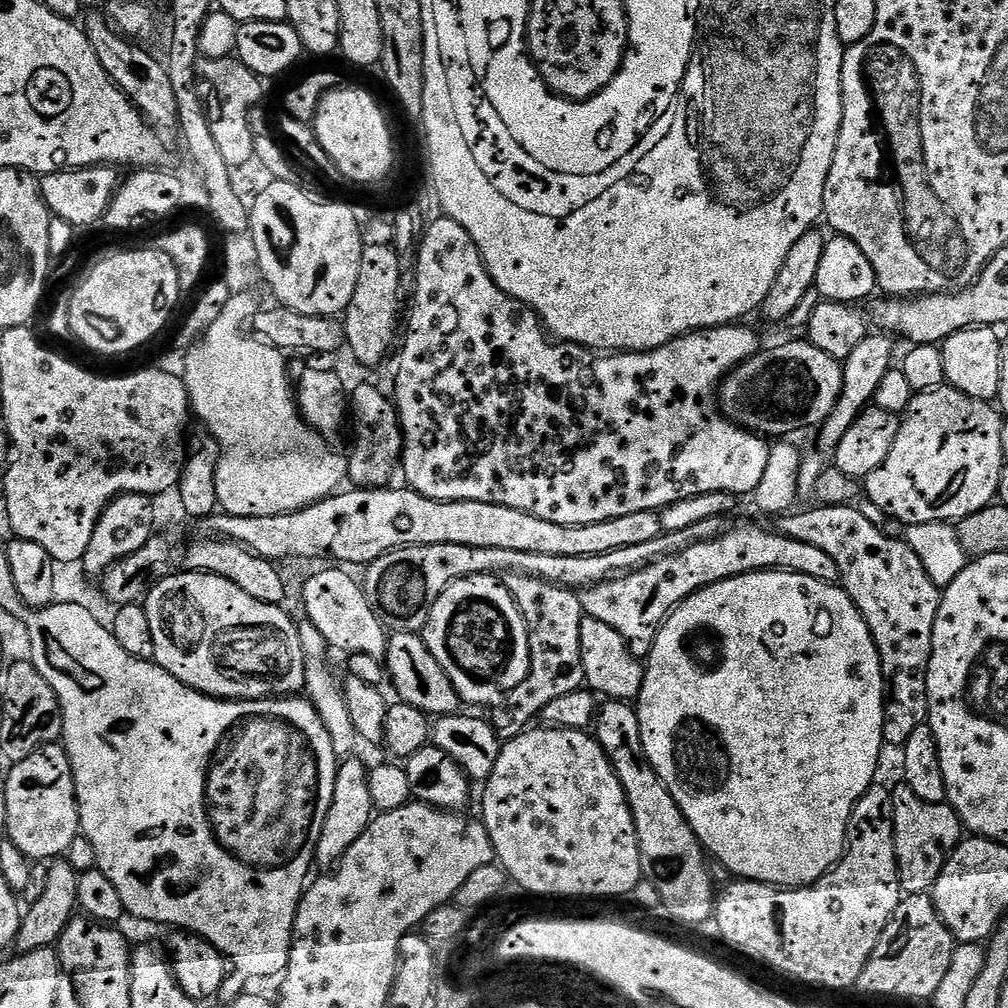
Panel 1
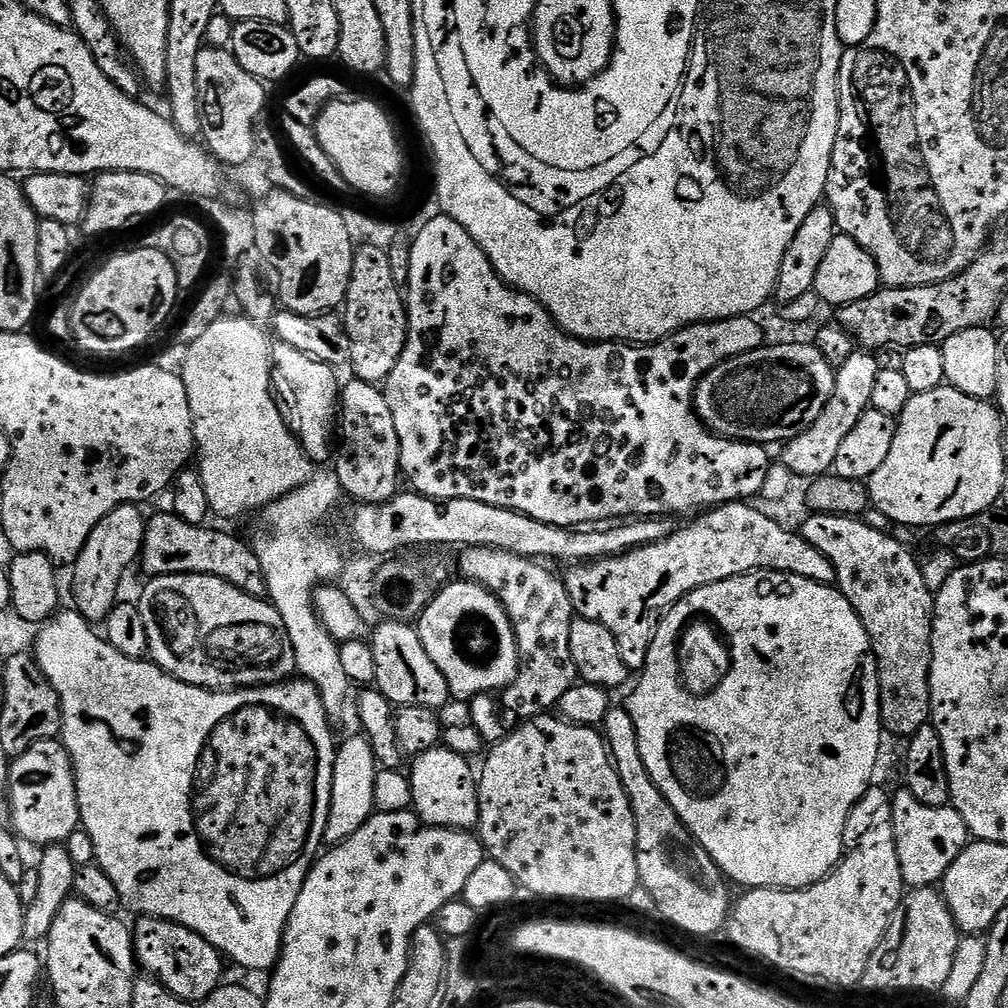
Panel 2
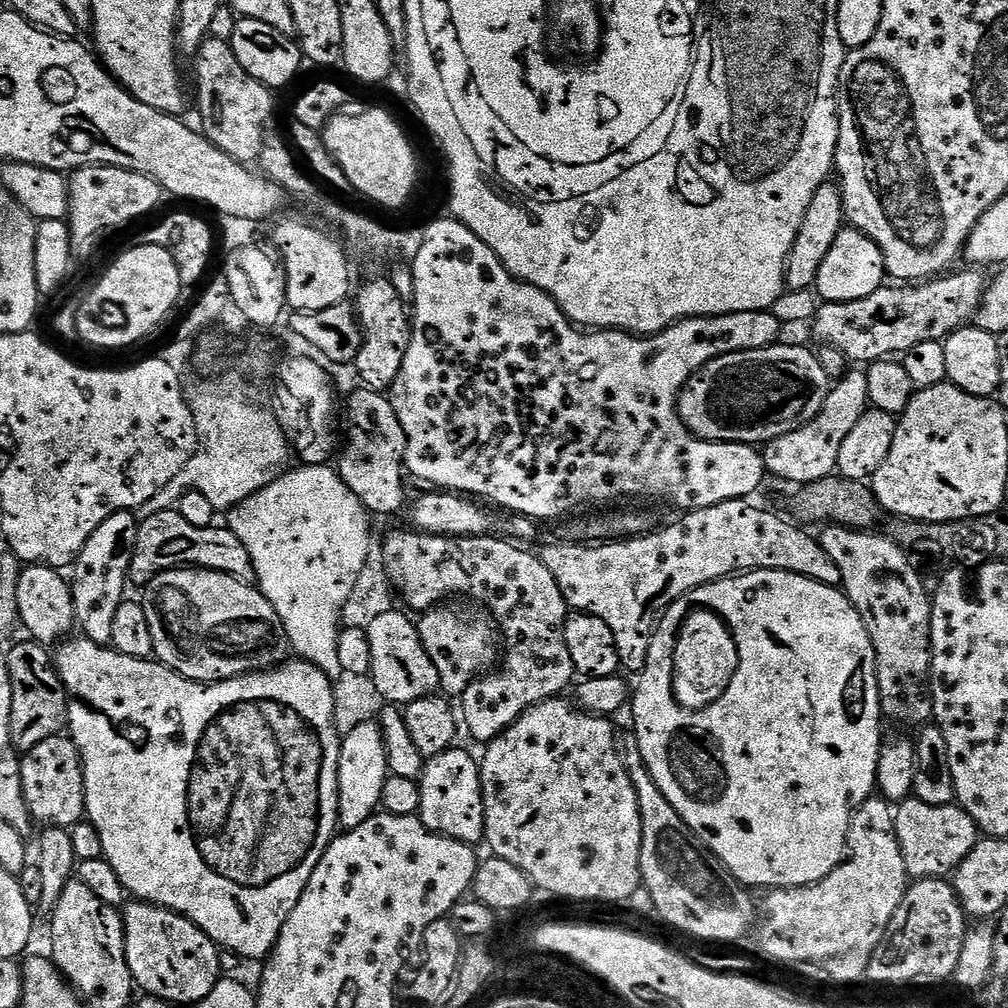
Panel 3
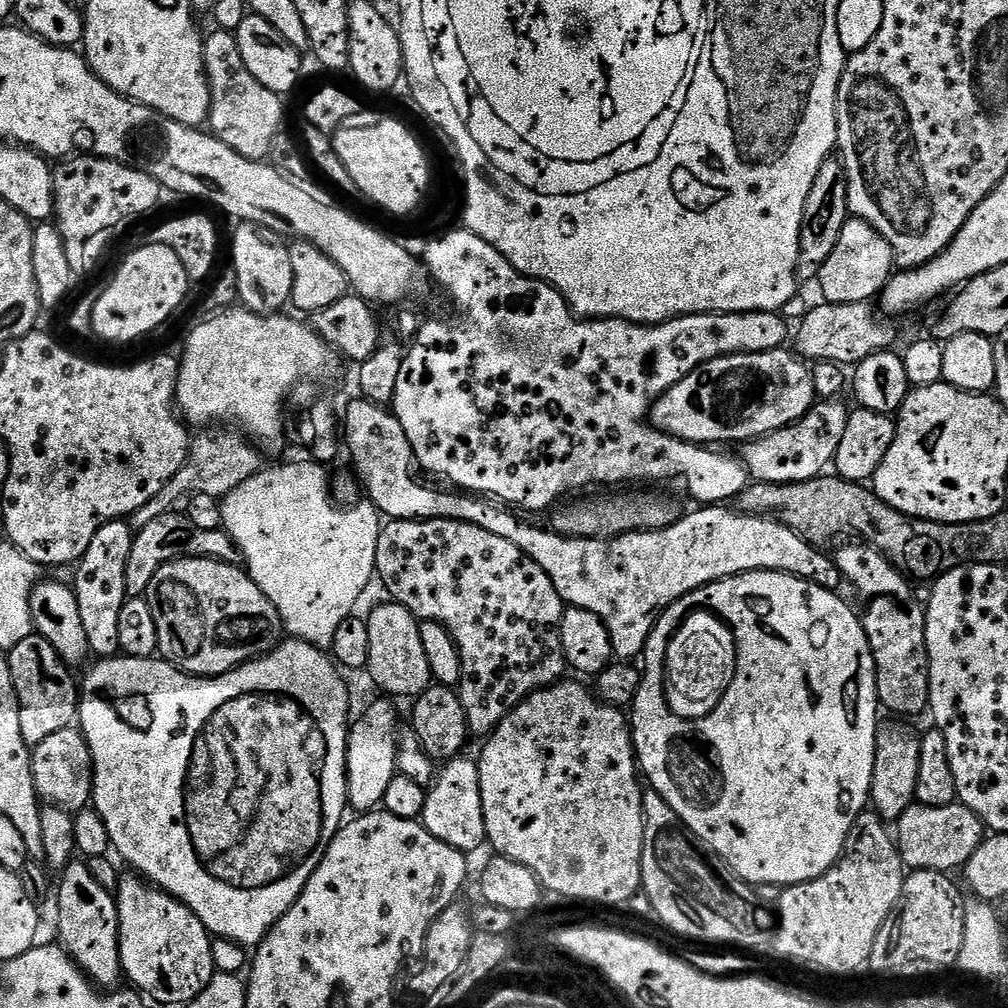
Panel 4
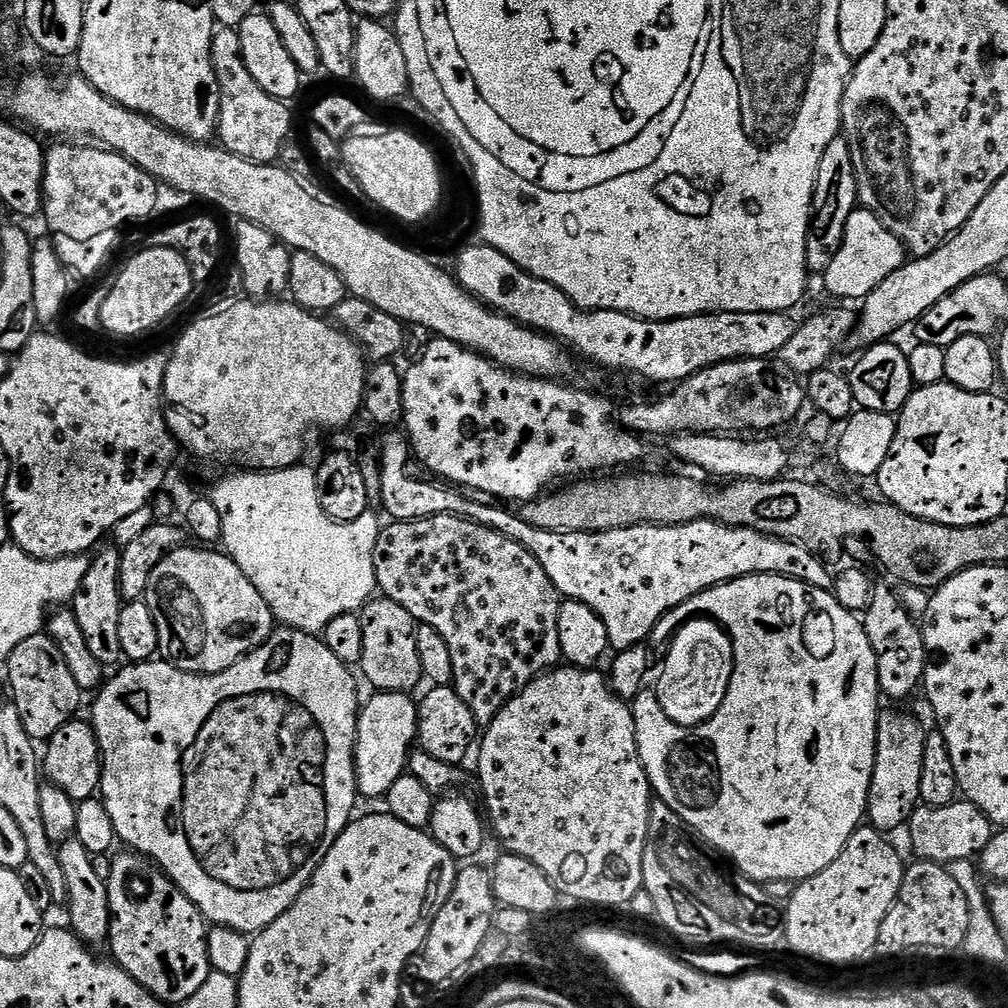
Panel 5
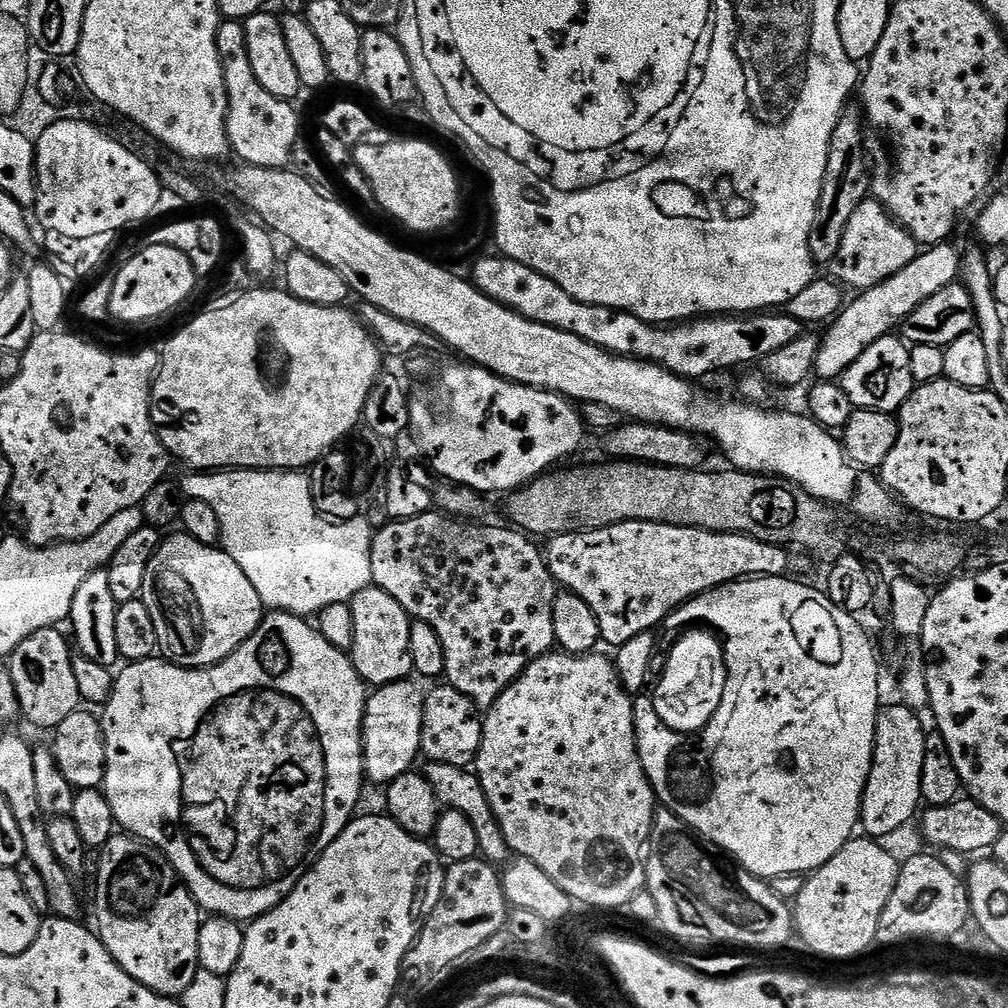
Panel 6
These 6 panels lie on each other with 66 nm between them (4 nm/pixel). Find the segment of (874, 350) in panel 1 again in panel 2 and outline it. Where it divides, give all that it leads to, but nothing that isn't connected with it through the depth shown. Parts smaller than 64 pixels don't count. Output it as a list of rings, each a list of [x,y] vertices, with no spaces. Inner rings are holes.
[[[868,350],[852,351],[850,358],[846,358],[846,362],[835,369],[834,394],[830,394],[830,402],[826,402],[822,414],[818,414],[818,418],[805,432],[783,445],[782,463],[791,470],[793,477],[815,478],[835,469],[842,441],[849,436],[850,430],[854,430],[858,418],[862,418],[862,414],[872,407],[874,381],[878,379],[882,367],[881,361],[876,361],[872,356],[875,355]]]

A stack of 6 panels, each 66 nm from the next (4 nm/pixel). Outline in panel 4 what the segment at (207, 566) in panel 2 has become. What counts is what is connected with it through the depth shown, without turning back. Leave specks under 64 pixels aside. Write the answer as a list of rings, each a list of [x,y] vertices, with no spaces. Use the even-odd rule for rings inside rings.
[[[174,513],[157,514],[154,522],[150,522],[150,526],[139,529],[132,537],[132,549],[130,550],[130,558],[126,562],[126,590],[128,596],[132,598],[140,598],[145,595],[150,586],[150,578],[154,578],[154,574],[158,574],[158,570],[163,564],[168,564],[171,560],[185,560],[186,558],[206,558],[207,560],[217,560],[223,564],[239,565],[241,563],[240,549],[223,530],[198,530],[198,526],[194,526],[194,522],[188,520],[187,515],[180,514],[175,516]]]

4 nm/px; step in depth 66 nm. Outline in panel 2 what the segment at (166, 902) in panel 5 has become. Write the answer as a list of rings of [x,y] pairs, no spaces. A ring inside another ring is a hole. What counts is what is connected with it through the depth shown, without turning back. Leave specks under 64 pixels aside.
[[[144,918],[139,922],[141,924],[134,928],[136,959],[139,967],[148,971],[145,973],[151,979],[158,981],[170,994],[189,1002],[203,1002],[220,987],[225,961],[222,953],[213,944],[206,942],[206,938],[169,920]]]

